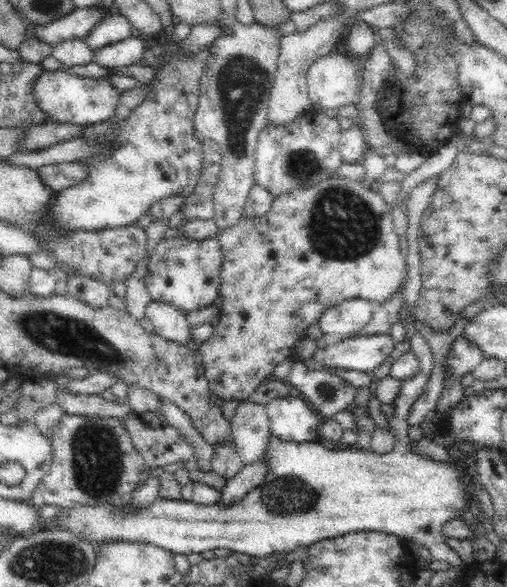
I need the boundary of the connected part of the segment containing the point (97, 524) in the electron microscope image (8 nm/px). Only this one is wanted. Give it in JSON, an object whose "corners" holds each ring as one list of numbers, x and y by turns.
{"corners":[[440,175,435,177,431,177,431,179,427,179,427,181,423,181,416,185,416,187,410,192,410,197,407,201,407,210,408,213,406,215,407,220,407,231,406,237,408,240,409,252,406,258,407,264,407,279,405,279,405,283,403,285,402,296,403,296,403,305,402,310,407,310,407,312,411,312,411,316,413,316,413,321,409,321,405,323,404,331,406,333,405,337,410,341,410,349,413,353,419,358,419,373,415,375,415,377,411,377,411,379,403,380,401,383,401,389,399,389,399,395,397,395,397,399,393,401,394,414,393,419,390,421,391,432,395,438,395,447,393,451,387,454,379,454,376,452,369,452,368,450,359,450,354,447,346,447,345,449,341,448,332,448,329,444,324,442,316,441,316,442,304,442,304,443,294,443,294,442,283,442,281,439,277,439,274,435,269,437,270,443,268,449,266,450,266,454,263,460,267,466,269,466,269,471,265,473,265,479,263,479,263,483,259,486,255,487,255,489,251,489,249,493,243,499,236,501,235,503,228,504,209,504,209,505,199,505,197,503,193,503,188,500,184,500,181,498,175,499,167,499,161,496,157,496,152,502,149,502,146,506,140,508,133,508,131,504,127,504,126,506,115,506,115,504,95,504,92,506,73,506,73,507,60,507,58,512,58,518,53,521,47,521,41,517,39,517,39,527,41,529,66,529,69,533,76,535,79,539,83,541,88,541,91,545,94,545,96,548,97,545,103,545,103,543,109,543,109,541,127,541,129,543,150,543,151,545,155,545,157,547,162,547,171,553,180,553,180,554,190,554,190,553,203,553,203,551,213,551,219,547,221,549,229,549,229,551,235,553,241,553,245,555,249,555,251,557,266,557,267,555,278,555,283,556,288,554,290,551,295,551,295,549,299,549,299,547,307,547,312,543,324,540,331,539,334,537,339,537,340,535,345,535,351,532,360,532,360,531,381,531,388,534,398,535,402,539,411,539,411,542,417,546,427,547,429,551,432,553,432,559,437,561,447,561,450,563,451,567,461,567,461,570,466,566,466,564,462,561,462,559,445,543,443,534,441,533,442,527,444,523,447,523,450,519,459,517,458,512,460,510,464,510,465,507,469,507,473,513,476,510,473,509,475,505,477,505,477,497,475,494,471,494,471,489,474,485,480,483,478,479,474,477,472,470,469,468,465,468,460,464,453,464,449,462,442,462,433,460,433,458,422,456,416,452,412,451,411,441,407,438,407,430,409,429,409,423,407,422,407,417,409,417,409,412,411,411,411,407,417,399,419,399,419,395,421,395,423,389,425,389,425,383,429,379,432,367,433,367,433,355,431,354,431,348,429,348,427,342,425,342,425,338,423,335,417,331,415,328,415,320,416,316,414,315,414,308,416,304,419,302,419,293,421,291,422,279,420,274,420,250,419,243,417,237,419,237,419,227,420,227,420,219,423,217,423,213,425,213,425,209,429,207,431,204,431,199,435,194,435,191,438,187,438,182,440,179]]}

